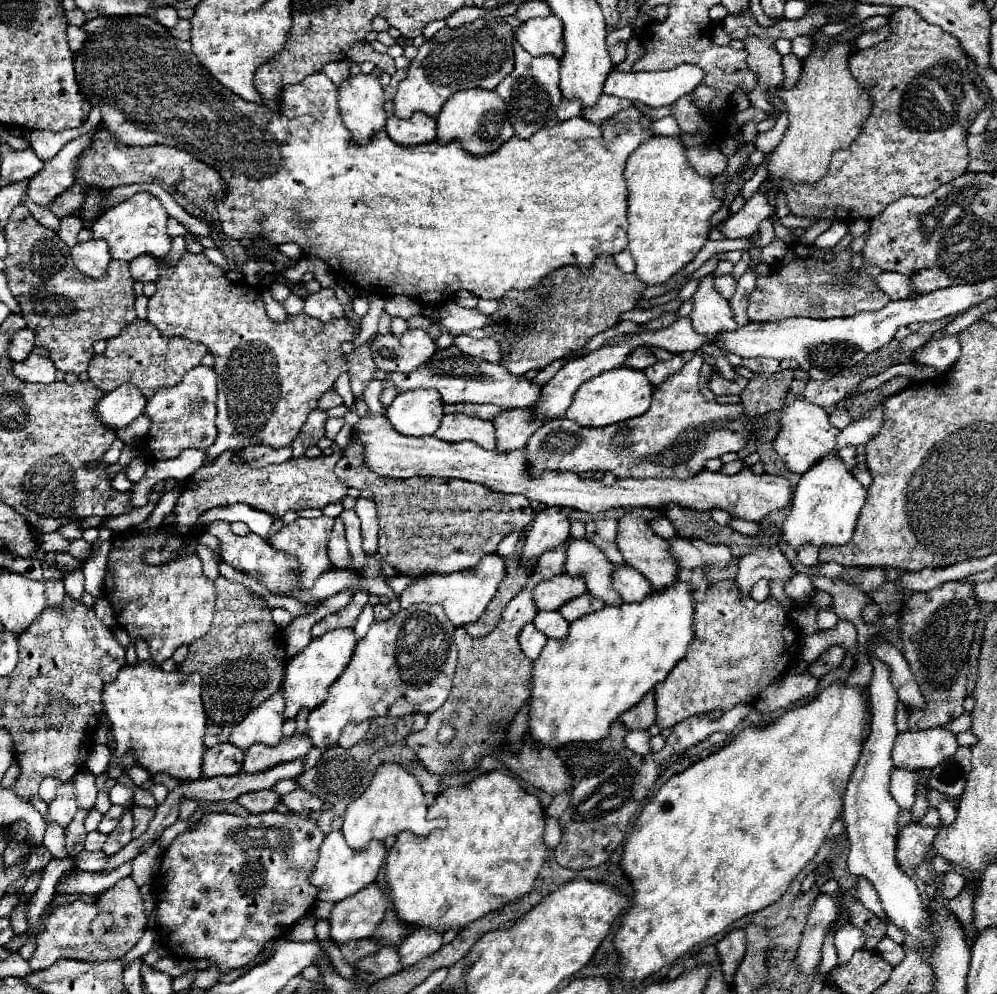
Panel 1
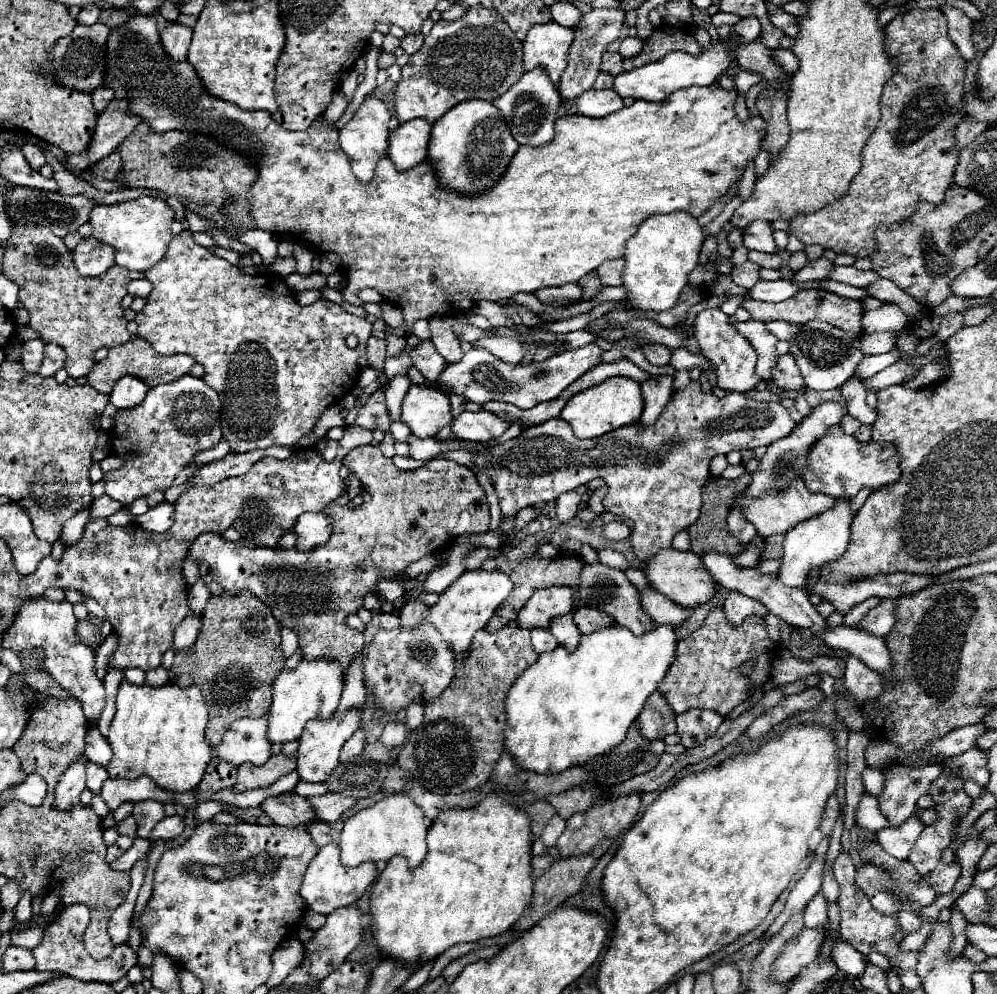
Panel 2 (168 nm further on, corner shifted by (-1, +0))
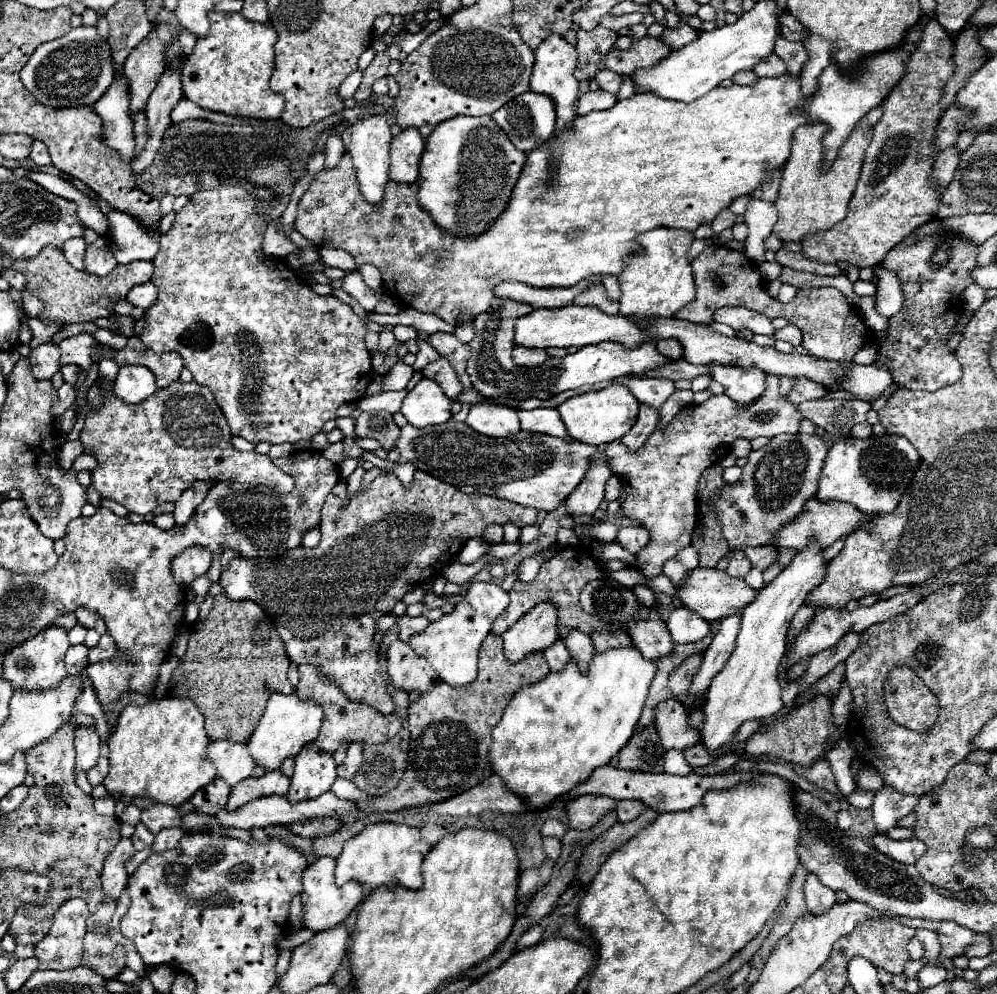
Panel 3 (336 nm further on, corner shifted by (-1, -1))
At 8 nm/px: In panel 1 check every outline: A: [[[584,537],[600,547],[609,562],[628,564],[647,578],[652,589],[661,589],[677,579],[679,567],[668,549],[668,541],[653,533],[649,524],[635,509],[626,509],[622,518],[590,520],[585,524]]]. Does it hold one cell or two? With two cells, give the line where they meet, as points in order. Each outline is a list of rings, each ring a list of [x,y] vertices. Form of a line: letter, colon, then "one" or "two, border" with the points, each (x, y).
A: two, border (617, 520), (615, 544), (625, 562)

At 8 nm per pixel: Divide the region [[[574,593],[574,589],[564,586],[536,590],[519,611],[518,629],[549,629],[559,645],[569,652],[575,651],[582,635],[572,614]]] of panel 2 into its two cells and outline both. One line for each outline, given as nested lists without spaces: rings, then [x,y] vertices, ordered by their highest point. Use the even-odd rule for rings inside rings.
[[[564,586],[536,590],[519,611],[518,629],[549,629],[554,618],[573,613],[574,593],[574,589]]]
[[[572,613],[554,618],[552,625],[549,625],[549,632],[557,638],[559,645],[569,652],[580,647],[582,635],[577,629]]]

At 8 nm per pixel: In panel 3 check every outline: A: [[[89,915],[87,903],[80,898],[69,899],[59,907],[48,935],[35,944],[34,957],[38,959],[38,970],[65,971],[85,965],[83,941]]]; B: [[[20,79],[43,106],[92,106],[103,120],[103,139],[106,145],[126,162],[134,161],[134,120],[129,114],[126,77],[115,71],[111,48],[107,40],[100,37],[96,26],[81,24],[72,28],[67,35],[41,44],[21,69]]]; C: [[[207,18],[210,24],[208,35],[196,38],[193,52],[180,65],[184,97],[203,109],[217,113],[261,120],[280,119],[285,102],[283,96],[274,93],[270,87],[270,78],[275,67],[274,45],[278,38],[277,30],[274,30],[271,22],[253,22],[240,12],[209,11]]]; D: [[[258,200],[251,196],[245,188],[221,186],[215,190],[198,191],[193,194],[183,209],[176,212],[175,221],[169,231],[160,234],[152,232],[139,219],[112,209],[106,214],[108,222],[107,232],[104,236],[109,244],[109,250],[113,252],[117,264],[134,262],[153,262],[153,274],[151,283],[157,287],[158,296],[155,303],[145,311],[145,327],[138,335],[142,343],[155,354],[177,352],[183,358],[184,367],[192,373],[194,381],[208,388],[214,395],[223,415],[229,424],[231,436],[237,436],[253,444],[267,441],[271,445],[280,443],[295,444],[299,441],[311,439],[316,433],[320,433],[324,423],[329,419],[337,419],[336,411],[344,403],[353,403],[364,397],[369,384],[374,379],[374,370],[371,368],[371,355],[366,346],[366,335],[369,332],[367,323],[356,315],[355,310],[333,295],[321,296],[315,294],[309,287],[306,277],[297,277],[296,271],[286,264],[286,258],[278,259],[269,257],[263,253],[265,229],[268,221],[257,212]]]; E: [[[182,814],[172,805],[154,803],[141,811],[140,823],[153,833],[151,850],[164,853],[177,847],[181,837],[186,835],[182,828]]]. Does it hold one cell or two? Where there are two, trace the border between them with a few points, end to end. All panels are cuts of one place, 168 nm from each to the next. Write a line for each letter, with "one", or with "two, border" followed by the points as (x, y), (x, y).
A: one
B: two, border (115, 71), (112, 83), (92, 106)
C: one
D: two, border (161, 234), (159, 249), (152, 261)
E: two, border (181, 828), (179, 826), (165, 827), (153, 835)

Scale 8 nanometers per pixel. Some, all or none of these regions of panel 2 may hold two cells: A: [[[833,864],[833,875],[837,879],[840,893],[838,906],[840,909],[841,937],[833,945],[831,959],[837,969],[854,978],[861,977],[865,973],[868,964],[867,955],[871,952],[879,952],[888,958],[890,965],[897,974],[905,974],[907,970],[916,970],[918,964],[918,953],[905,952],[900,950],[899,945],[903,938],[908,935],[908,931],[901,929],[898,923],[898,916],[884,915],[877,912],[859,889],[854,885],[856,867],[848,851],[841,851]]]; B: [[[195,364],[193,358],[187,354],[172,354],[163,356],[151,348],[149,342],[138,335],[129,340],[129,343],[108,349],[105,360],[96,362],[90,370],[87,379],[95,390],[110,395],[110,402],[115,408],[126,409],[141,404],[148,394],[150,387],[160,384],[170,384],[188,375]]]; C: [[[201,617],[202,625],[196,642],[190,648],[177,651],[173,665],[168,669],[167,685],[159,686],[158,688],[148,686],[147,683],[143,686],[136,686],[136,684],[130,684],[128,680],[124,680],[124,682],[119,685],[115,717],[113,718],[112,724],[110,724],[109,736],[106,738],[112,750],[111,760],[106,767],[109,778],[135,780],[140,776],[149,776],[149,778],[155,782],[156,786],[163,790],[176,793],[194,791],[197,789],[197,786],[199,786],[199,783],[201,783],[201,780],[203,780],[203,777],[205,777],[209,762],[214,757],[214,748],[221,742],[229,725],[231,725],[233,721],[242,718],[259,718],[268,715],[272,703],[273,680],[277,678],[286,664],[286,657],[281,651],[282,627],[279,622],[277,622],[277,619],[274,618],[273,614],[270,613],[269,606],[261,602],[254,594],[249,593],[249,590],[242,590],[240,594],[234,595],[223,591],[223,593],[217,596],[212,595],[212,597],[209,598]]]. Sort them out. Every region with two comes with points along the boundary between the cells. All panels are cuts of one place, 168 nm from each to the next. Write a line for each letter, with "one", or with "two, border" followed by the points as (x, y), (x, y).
A: two, border (839, 940), (846, 941), (866, 955)
B: two, border (149, 387), (137, 375), (125, 373), (114, 384), (110, 394)
C: two, border (168, 683), (180, 687), (194, 684), (200, 690), (208, 717), (205, 736), (213, 749)

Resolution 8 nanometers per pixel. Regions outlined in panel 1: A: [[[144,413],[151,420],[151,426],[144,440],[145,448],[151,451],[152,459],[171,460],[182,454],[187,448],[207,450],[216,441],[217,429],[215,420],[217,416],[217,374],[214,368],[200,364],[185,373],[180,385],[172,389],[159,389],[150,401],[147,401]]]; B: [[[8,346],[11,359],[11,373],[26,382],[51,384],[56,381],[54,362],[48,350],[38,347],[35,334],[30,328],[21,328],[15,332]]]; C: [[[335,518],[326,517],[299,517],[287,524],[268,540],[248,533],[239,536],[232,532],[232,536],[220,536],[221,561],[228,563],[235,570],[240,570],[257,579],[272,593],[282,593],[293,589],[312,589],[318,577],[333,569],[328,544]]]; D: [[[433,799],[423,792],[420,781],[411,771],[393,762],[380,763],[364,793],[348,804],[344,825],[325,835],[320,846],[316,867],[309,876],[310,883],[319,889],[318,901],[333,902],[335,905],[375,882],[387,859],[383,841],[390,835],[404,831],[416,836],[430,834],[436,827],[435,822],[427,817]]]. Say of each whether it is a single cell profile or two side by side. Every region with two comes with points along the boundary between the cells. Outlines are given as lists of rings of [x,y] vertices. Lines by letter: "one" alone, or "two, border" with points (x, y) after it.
A: one
B: two, border (36, 344), (26, 357), (20, 361), (11, 361)
C: two, border (268, 540), (273, 547), (292, 556), (298, 563), (296, 580), (300, 588)
D: two, border (341, 829), (346, 843), (356, 849), (362, 848), (373, 838), (382, 841)

